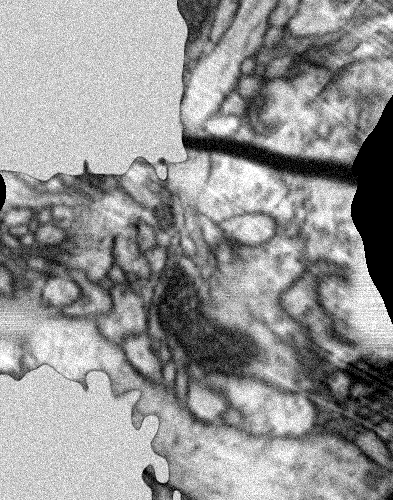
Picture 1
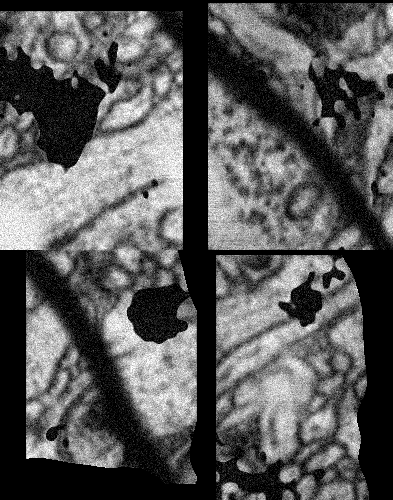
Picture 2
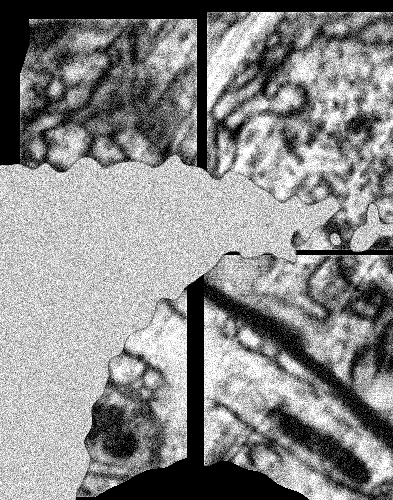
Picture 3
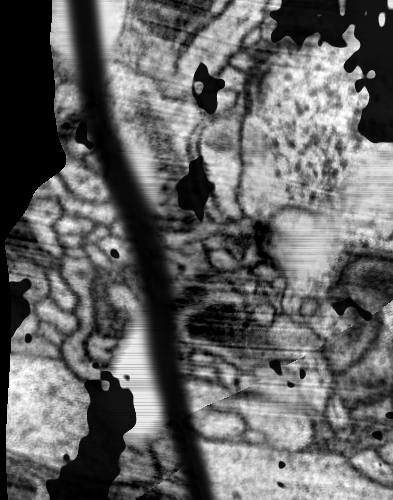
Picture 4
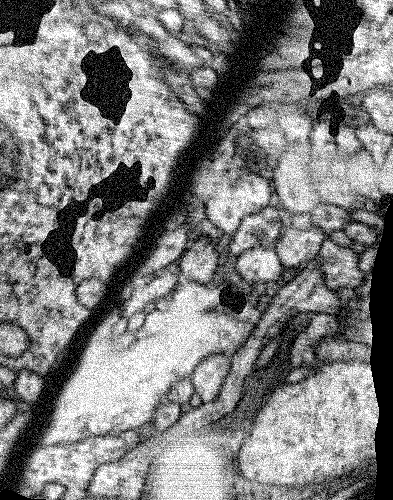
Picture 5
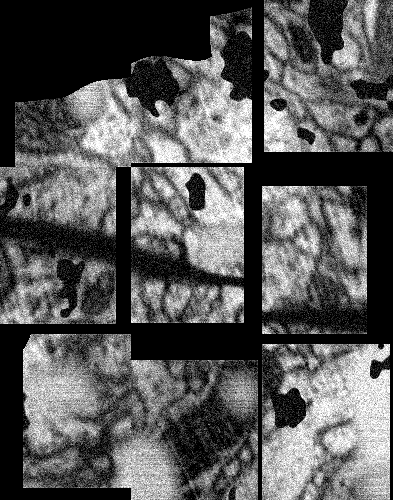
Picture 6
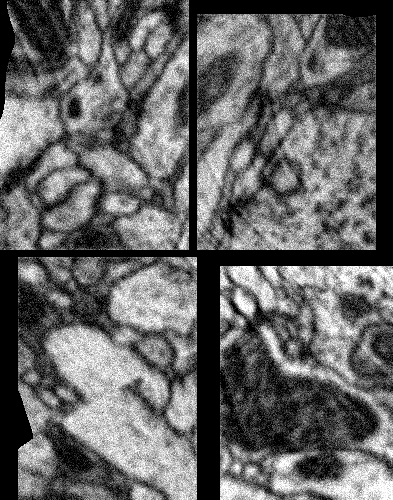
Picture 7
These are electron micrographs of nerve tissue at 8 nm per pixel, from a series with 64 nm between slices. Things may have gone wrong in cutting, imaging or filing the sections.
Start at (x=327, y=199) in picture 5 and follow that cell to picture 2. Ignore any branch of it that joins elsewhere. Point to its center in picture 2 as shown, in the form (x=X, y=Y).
(x=322, y=424)

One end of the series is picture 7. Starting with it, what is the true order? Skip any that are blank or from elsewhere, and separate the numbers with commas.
7, 6, 3, 1, 4, 2, 5

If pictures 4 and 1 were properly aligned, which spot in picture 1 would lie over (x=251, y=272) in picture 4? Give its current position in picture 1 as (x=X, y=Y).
(x=208, y=263)

